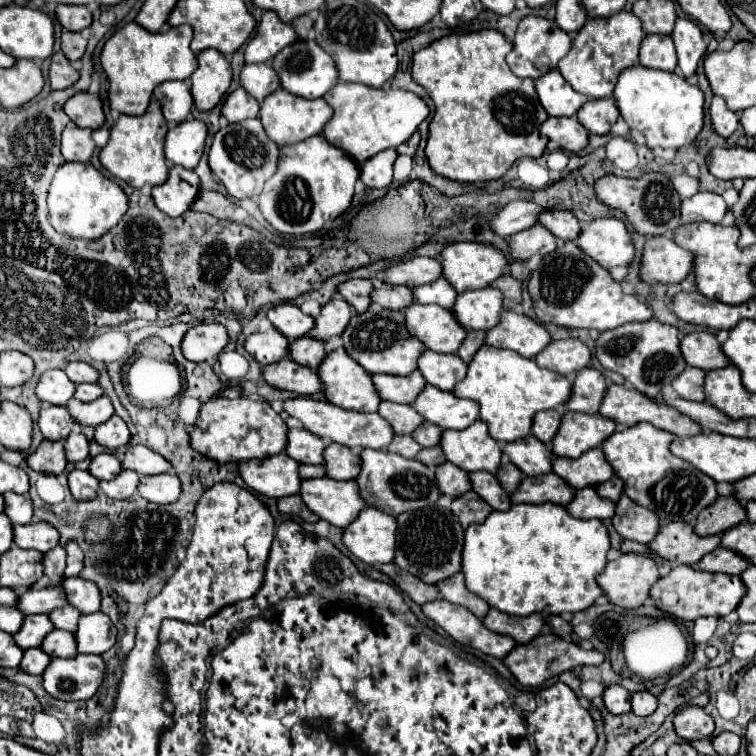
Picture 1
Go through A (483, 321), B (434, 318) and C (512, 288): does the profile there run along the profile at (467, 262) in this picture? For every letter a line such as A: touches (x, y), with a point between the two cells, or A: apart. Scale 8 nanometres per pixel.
A: touches (472, 288)
B: apart
C: touches (494, 279)

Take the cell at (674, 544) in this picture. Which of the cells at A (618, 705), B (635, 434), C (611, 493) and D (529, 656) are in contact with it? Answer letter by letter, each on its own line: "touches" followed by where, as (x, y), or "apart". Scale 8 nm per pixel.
A: apart
B: touches (677, 520)
C: apart
D: apart

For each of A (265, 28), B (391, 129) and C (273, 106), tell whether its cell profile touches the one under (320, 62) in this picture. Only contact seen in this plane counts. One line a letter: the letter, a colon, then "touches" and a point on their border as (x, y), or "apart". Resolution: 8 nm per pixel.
A: touches (282, 49)
B: touches (330, 89)
C: touches (300, 95)

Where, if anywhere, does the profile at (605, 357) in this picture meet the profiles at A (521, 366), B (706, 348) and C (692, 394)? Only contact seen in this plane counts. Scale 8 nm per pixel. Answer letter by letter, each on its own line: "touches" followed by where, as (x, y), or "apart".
A: apart
B: touches (680, 352)
C: touches (679, 374)

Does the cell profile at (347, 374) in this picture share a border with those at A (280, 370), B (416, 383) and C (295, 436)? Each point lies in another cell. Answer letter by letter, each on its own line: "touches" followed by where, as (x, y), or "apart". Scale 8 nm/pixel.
A: touches (319, 379)
B: touches (375, 389)
C: apart

